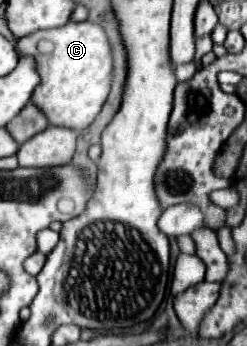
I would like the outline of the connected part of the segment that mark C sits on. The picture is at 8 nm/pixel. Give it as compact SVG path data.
M68 21L62 27L18 39L16 53L18 57L32 57L38 67L40 83L34 89L32 103L38 103L38 107L46 111L50 125L82 131L94 121L110 93L112 79L112 57L102 27L90 21Z

